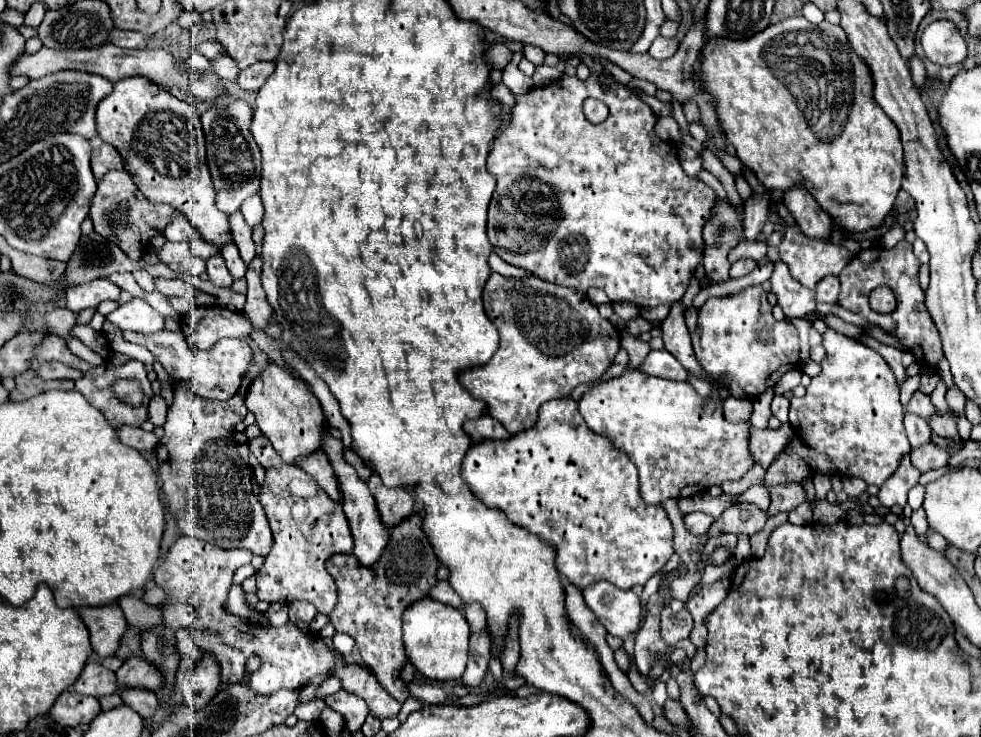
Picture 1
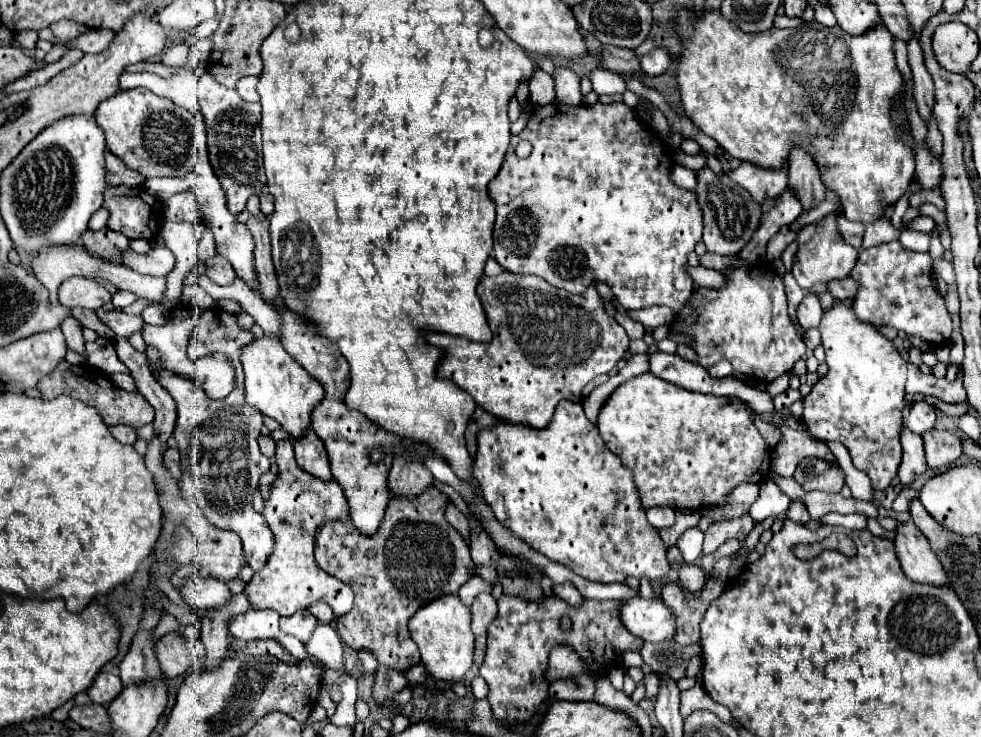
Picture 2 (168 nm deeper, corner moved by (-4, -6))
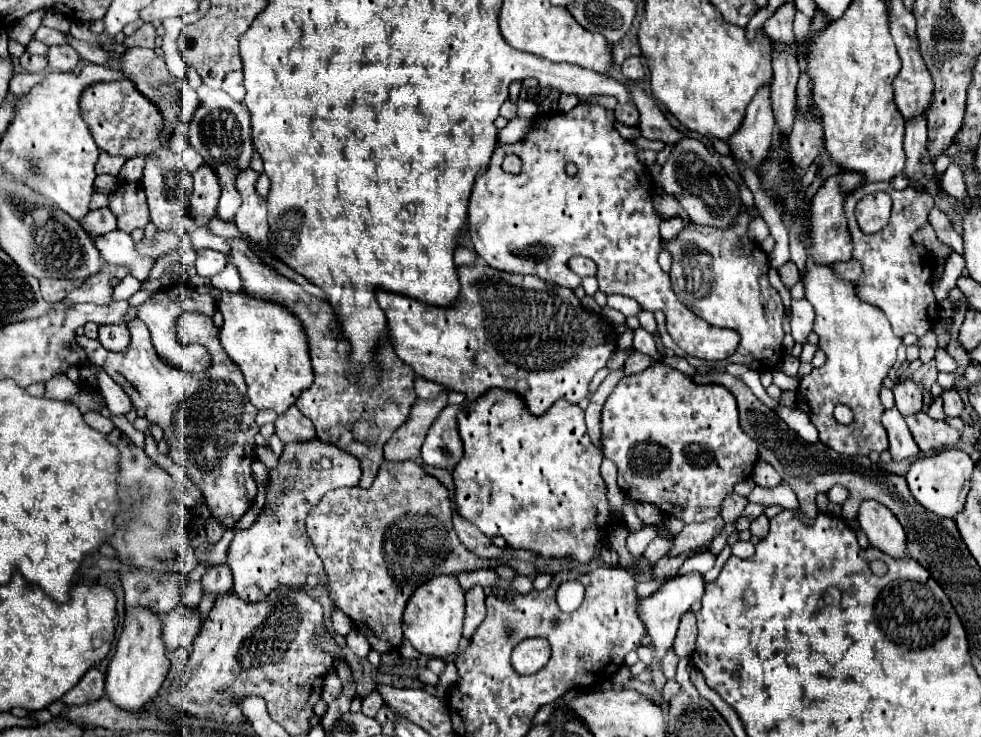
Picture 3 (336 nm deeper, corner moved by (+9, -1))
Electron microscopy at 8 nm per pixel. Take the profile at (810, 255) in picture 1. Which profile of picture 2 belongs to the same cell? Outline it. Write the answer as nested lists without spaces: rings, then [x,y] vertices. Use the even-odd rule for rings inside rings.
[[[837,209],[835,213],[829,213],[827,217],[823,217],[821,223],[817,225],[807,225],[799,231],[799,251],[797,251],[797,261],[793,263],[793,277],[797,279],[797,283],[803,289],[809,289],[813,283],[817,281],[833,281],[833,279],[843,279],[851,273],[853,265],[857,263],[857,249],[851,247],[849,243],[845,243],[845,239],[841,237],[839,229],[837,229],[837,217],[843,215],[841,209]]]

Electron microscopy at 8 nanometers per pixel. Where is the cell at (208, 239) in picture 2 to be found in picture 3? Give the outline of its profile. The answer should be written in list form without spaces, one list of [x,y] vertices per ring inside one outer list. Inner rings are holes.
[[[202,164],[194,174],[194,190],[188,204],[188,216],[198,226],[208,226],[212,216],[216,216],[216,204],[220,196],[220,186],[216,180],[216,174]]]

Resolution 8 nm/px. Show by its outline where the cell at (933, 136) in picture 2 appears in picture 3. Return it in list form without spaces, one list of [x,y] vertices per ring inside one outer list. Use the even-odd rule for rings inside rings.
[[[936,206],[930,210],[930,224],[932,224],[932,228],[934,228],[934,232],[936,232],[936,236],[938,236],[938,240],[940,242],[944,242],[946,246],[950,246],[954,252],[958,252],[958,254],[964,254],[964,246],[962,246],[962,236],[952,228],[952,224],[950,224],[950,220],[948,220],[948,216],[944,214],[944,212],[940,212]]]

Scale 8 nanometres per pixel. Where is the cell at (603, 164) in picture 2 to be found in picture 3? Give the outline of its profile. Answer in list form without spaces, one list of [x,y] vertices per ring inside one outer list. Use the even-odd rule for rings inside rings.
[[[580,102],[576,108],[572,108],[570,112],[556,112],[556,114],[550,114],[550,116],[536,116],[532,120],[532,126],[530,130],[514,144],[506,144],[502,148],[496,149],[492,160],[490,160],[490,166],[486,172],[482,172],[476,182],[474,182],[474,188],[472,188],[472,194],[470,194],[470,202],[468,202],[468,234],[470,234],[470,240],[474,244],[474,250],[480,258],[484,258],[484,262],[496,270],[504,270],[504,272],[514,272],[514,274],[532,274],[532,276],[538,276],[542,278],[544,282],[554,282],[556,286],[564,286],[564,288],[572,288],[574,290],[574,284],[580,284],[580,282],[574,282],[576,276],[574,272],[568,268],[568,260],[572,256],[586,256],[590,260],[596,262],[598,266],[598,284],[600,284],[600,290],[604,294],[622,294],[622,296],[628,296],[628,298],[634,298],[644,310],[650,310],[650,312],[656,312],[656,310],[662,310],[666,314],[666,326],[668,326],[668,332],[672,336],[672,340],[688,354],[688,356],[696,356],[696,358],[702,358],[702,360],[724,360],[728,358],[734,350],[736,350],[736,344],[738,344],[738,336],[736,332],[728,330],[728,328],[716,328],[716,326],[710,326],[708,322],[700,320],[700,316],[696,316],[694,312],[690,312],[674,294],[672,286],[670,286],[670,276],[668,272],[664,272],[660,266],[658,266],[658,254],[662,252],[662,240],[660,240],[660,222],[662,222],[662,216],[654,210],[654,202],[652,202],[652,176],[648,172],[648,168],[638,160],[638,148],[628,142],[626,138],[620,136],[620,132],[614,128],[614,112],[612,110],[606,110],[604,106],[600,104],[590,104],[590,102]],[[506,154],[518,154],[522,158],[522,172],[518,176],[514,174],[508,174],[502,170],[502,160]],[[572,162],[576,164],[578,172],[574,176],[566,174],[566,164]]]

